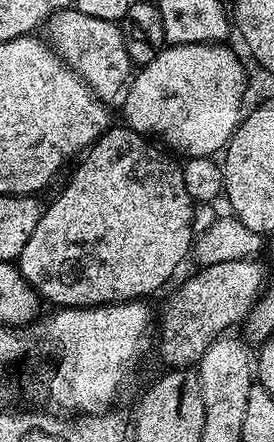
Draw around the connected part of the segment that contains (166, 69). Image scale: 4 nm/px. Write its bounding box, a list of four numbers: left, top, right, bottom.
[122,44,244,158]

